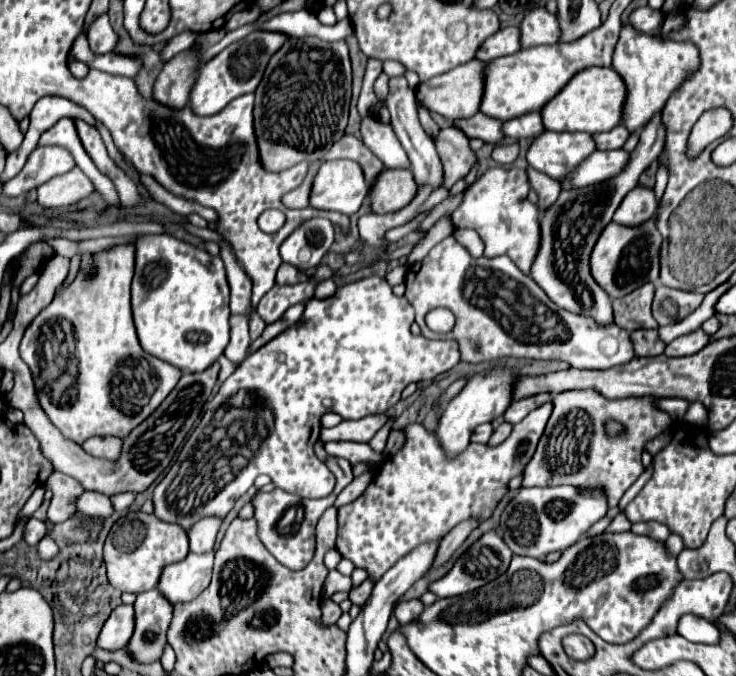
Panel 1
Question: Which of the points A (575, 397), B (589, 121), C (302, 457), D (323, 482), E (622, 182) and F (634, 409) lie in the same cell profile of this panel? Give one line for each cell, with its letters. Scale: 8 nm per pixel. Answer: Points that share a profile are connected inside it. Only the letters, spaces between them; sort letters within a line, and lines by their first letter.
A F
B
C D
E

